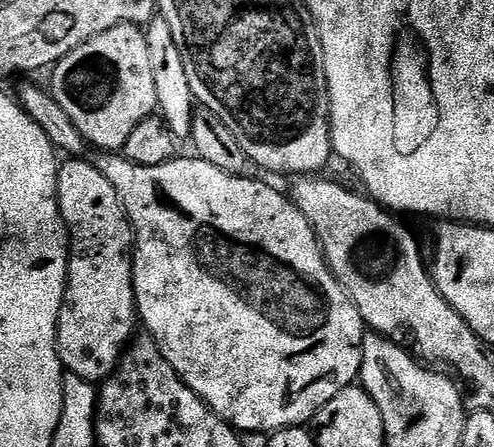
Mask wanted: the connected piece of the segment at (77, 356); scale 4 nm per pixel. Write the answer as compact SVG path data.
M67 159L62 162L59 166L59 178L57 179L57 195L59 196L59 210L63 216L63 222L67 225L67 236L69 238L69 244L71 246L71 262L67 264L67 290L63 296L63 302L61 303L61 311L59 312L59 330L57 331L57 341L59 343L59 361L63 365L66 372L72 373L73 375L81 375L81 379L92 383L102 383L115 372L119 361L123 358L123 354L127 352L127 346L131 343L135 331L133 331L135 325L137 327L137 310L135 308L135 258L133 256L135 251L135 231L131 227L131 221L127 218L127 212L125 207L121 203L121 199L117 195L117 191L113 187L113 183L109 183L109 179L105 179L105 175L101 175L101 171L97 171L97 167L90 160L87 159Z

